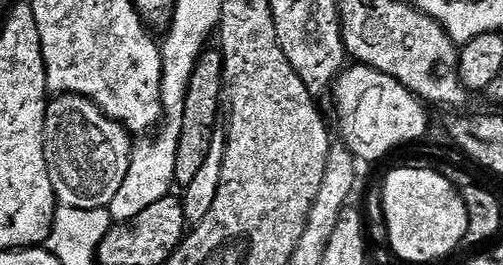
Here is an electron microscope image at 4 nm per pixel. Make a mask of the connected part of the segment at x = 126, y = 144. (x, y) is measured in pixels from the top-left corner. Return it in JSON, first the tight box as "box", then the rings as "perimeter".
{"box":[44,105,133,210],"perimeter":[[[49,105],[44,118],[44,151],[57,203],[70,210],[108,208],[127,176],[133,147],[129,131],[119,122],[108,126],[108,119],[100,122],[96,134],[64,134],[64,126],[60,126],[60,106]]]}

